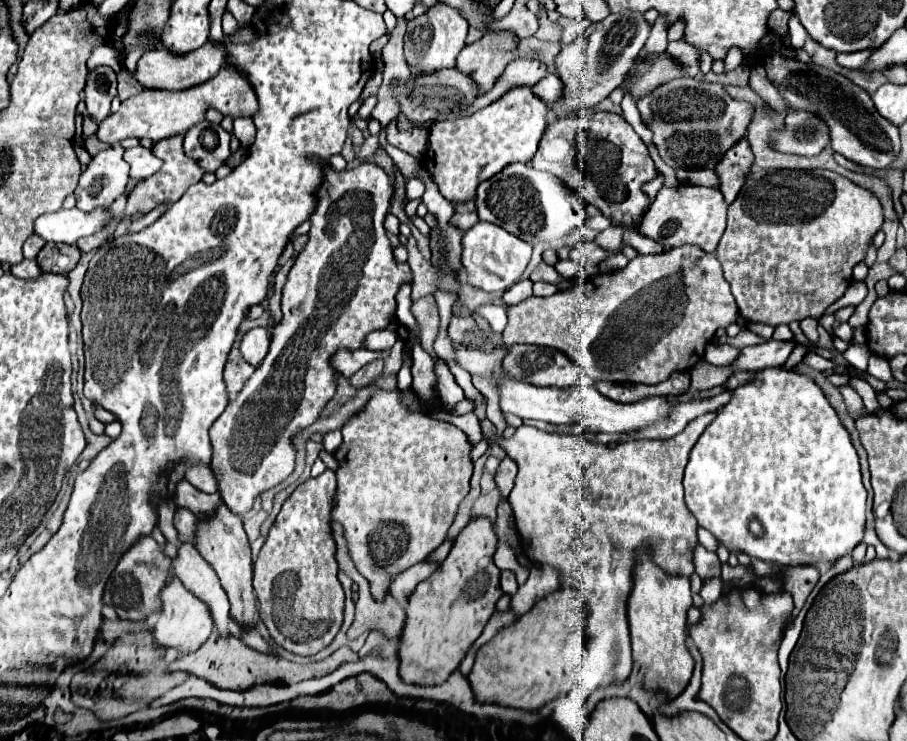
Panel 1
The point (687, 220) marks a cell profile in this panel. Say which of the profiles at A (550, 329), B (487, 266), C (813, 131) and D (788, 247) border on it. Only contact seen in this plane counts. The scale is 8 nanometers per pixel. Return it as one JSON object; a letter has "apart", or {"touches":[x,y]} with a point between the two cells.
{"A":{"touches":[693,244]},"B":"apart","C":"apart","D":{"touches":[724,230]}}

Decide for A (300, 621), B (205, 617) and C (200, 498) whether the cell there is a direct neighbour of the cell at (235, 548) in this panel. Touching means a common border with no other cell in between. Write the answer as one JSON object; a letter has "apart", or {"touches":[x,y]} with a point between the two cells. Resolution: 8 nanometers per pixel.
{"A":{"touches":[254,591]},"B":"apart","C":{"touches":[212,512]}}

